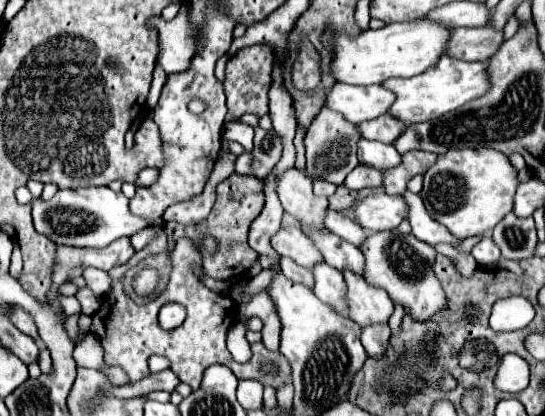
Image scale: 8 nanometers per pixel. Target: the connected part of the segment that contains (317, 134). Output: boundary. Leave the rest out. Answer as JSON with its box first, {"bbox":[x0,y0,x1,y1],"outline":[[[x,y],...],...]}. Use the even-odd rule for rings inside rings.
{"bbox":[305,107,359,185],"outline":[[[327,107],[319,111],[319,117],[315,117],[313,125],[309,125],[305,135],[307,145],[307,175],[311,179],[323,179],[335,185],[341,185],[347,177],[347,173],[359,165],[357,159],[357,141],[359,141],[359,129],[355,123],[347,121],[341,113],[335,113]]]}

